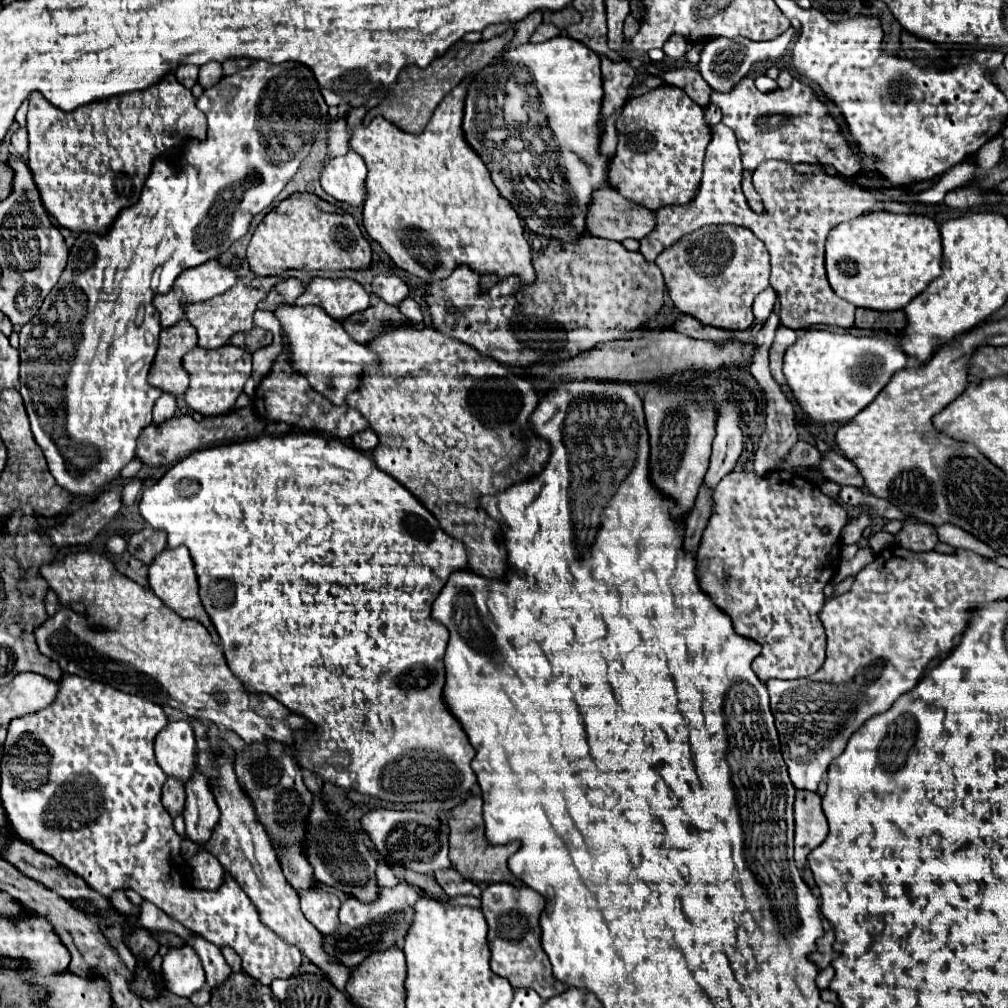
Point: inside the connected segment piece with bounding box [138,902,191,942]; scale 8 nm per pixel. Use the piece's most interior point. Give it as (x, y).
(151, 918)

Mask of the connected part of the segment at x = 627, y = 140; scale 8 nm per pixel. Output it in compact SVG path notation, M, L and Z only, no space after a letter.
M663 84L639 98L627 102L617 122L619 126L619 146L611 160L609 174L615 178L615 190L637 204L645 204L649 210L659 210L671 204L687 204L693 200L703 172L705 148L711 140L711 128L705 122L705 108L693 102L681 88Z

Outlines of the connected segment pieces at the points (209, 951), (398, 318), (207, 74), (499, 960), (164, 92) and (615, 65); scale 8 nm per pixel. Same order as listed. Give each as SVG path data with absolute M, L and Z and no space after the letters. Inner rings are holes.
M193 936L189 940L189 944L199 954L203 968L205 968L205 976L207 976L207 986L213 992L213 988L217 988L217 984L223 984L227 980L227 976L231 976L231 968L215 944L205 942L201 936Z
M379 302L377 306L371 306L365 312L357 312L341 322L345 332L357 340L359 344L369 344L377 336L383 336L391 332L393 328L413 324L405 316L401 316L397 306L389 306L385 302Z
M209 62L209 64L201 66L201 70L199 70L199 84L201 84L201 88L211 88L221 78L223 78L221 64L217 64L217 62Z
M507 882L489 884L481 894L481 912L489 924L489 946L491 946L491 970L507 978L513 988L533 988L541 1000L549 1000L565 990L565 986L555 986L555 978L551 972L551 964L547 960L545 970L545 952L541 948L541 926L539 916L545 908L545 898L523 886L513 888Z
M167 74L159 84L151 86L149 90L87 104L71 114L53 108L53 104L49 104L39 92L33 92L29 98L27 132L29 168L33 172L33 180L37 182L37 190L43 200L45 212L49 212L49 216L53 216L61 228L67 228L75 234L105 234L107 228L111 228L111 224L119 216L119 212L123 208L133 206L139 200L141 188L157 158L173 158L181 150L181 146L191 138L199 142L205 140L207 118L201 110L197 110L191 90L179 84L175 74ZM113 158L121 158L123 166L115 170L111 166Z
M601 56L601 72L603 72L603 90L605 90L603 116L609 118L615 110L619 110L625 104L629 88L635 78L635 70L629 66L627 60L613 62L607 60L607 56Z

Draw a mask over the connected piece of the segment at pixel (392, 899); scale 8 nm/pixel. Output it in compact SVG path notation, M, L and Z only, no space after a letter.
M401 882L395 888L381 888L379 900L373 904L363 904L359 900L347 898L339 910L341 926L333 934L323 936L325 952L333 956L337 962L341 962L343 966L355 968L373 952L381 952L391 946L401 948L405 932L413 922L413 904L417 902L419 896L421 894L413 886Z

